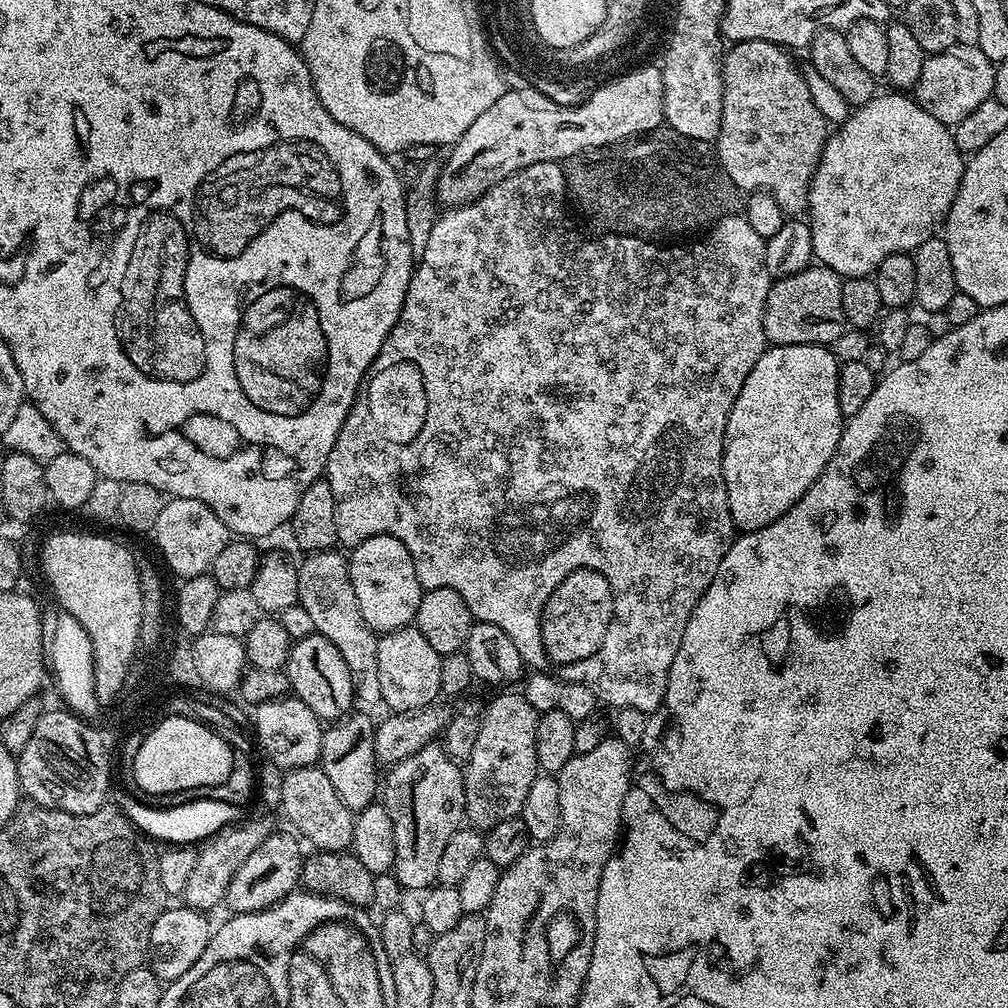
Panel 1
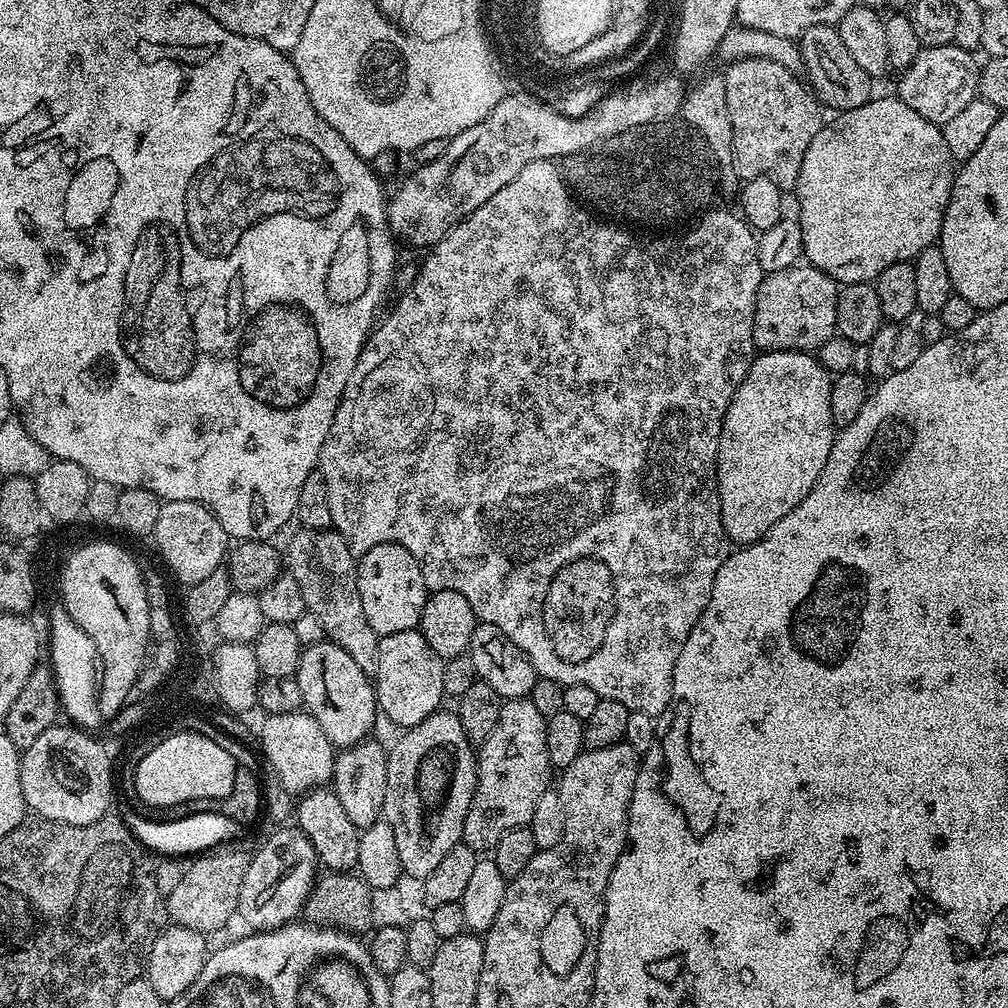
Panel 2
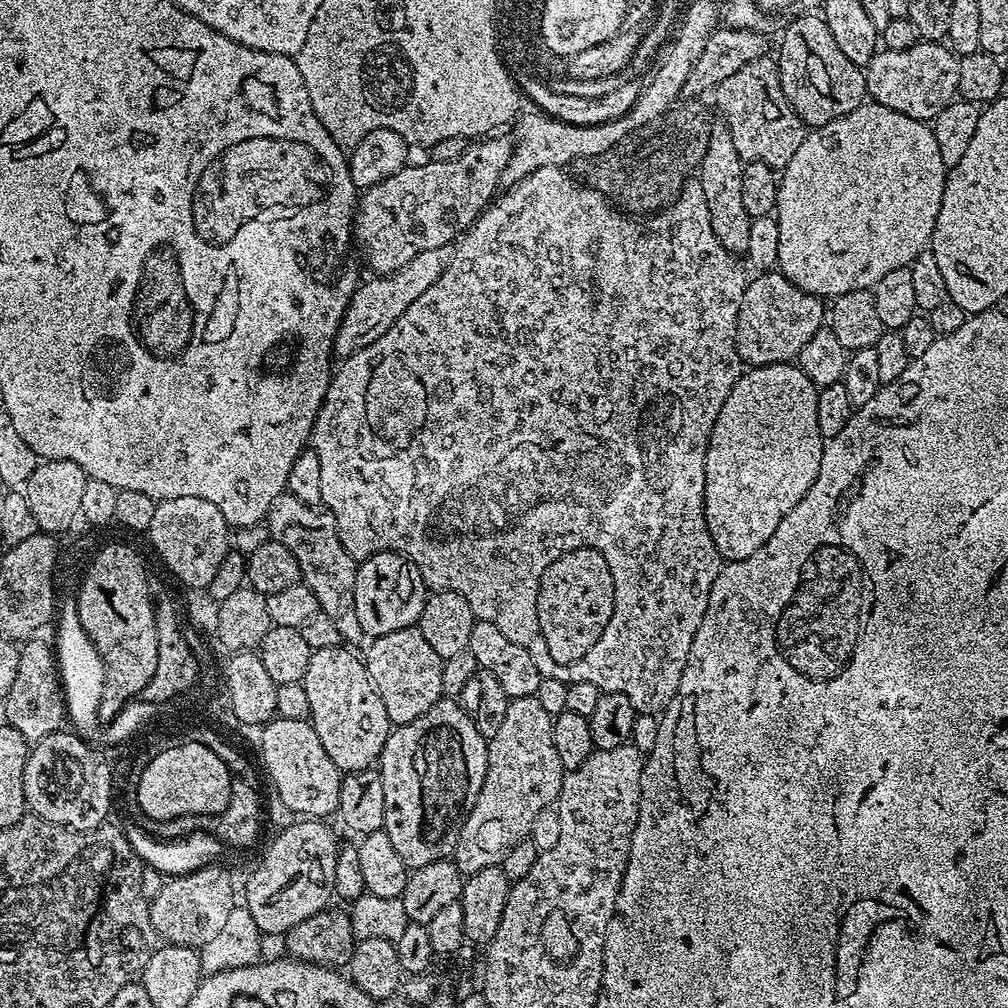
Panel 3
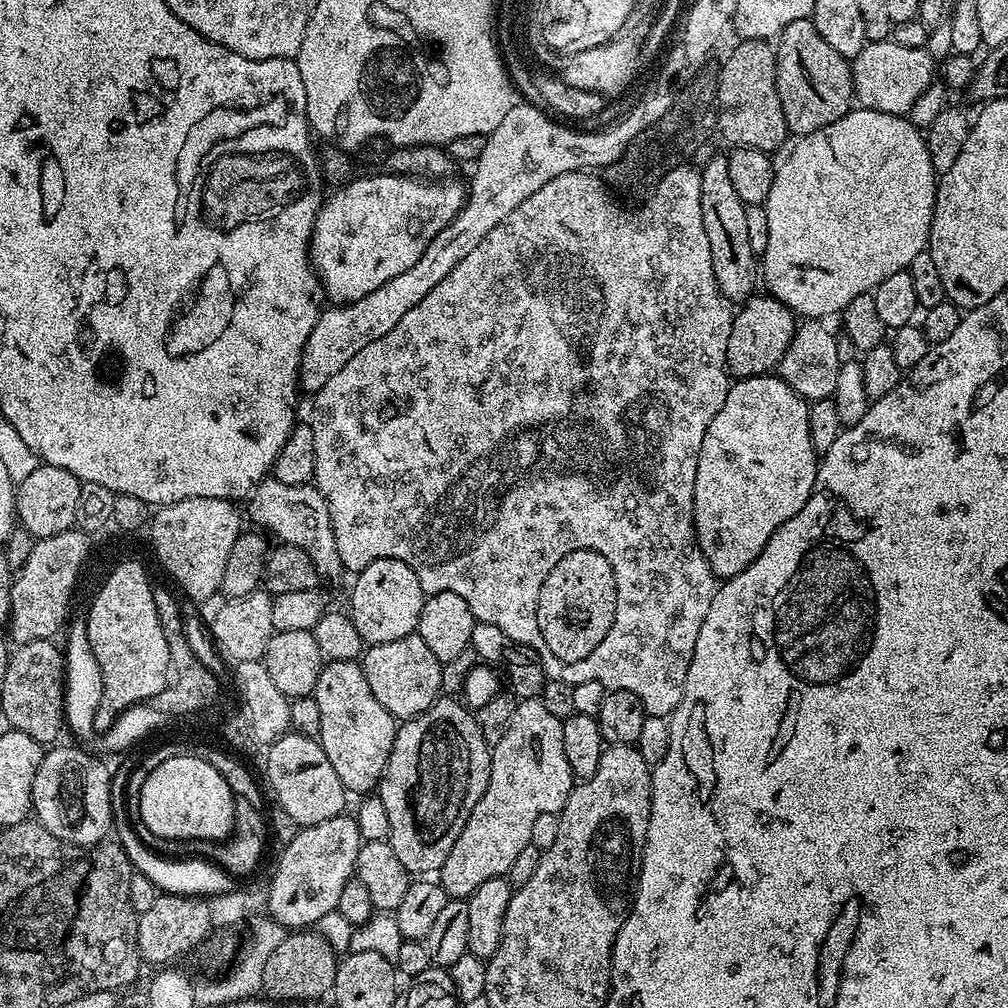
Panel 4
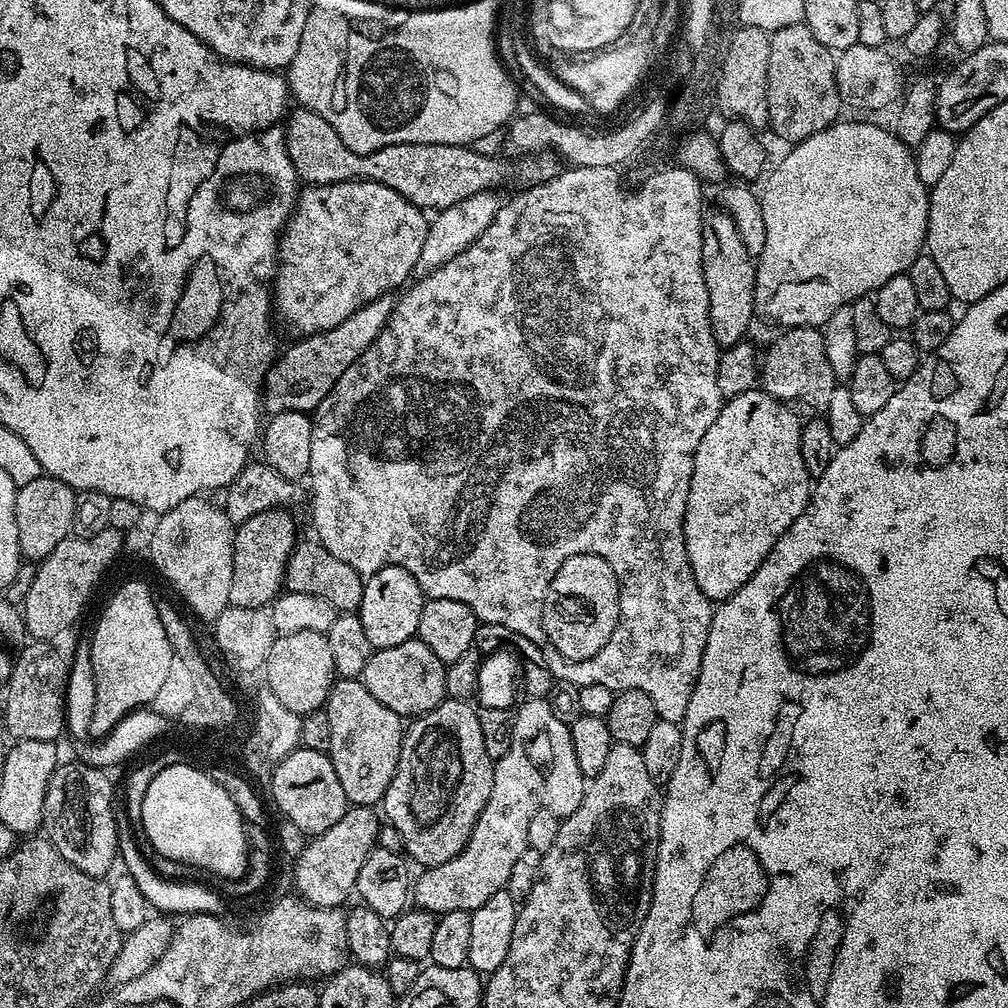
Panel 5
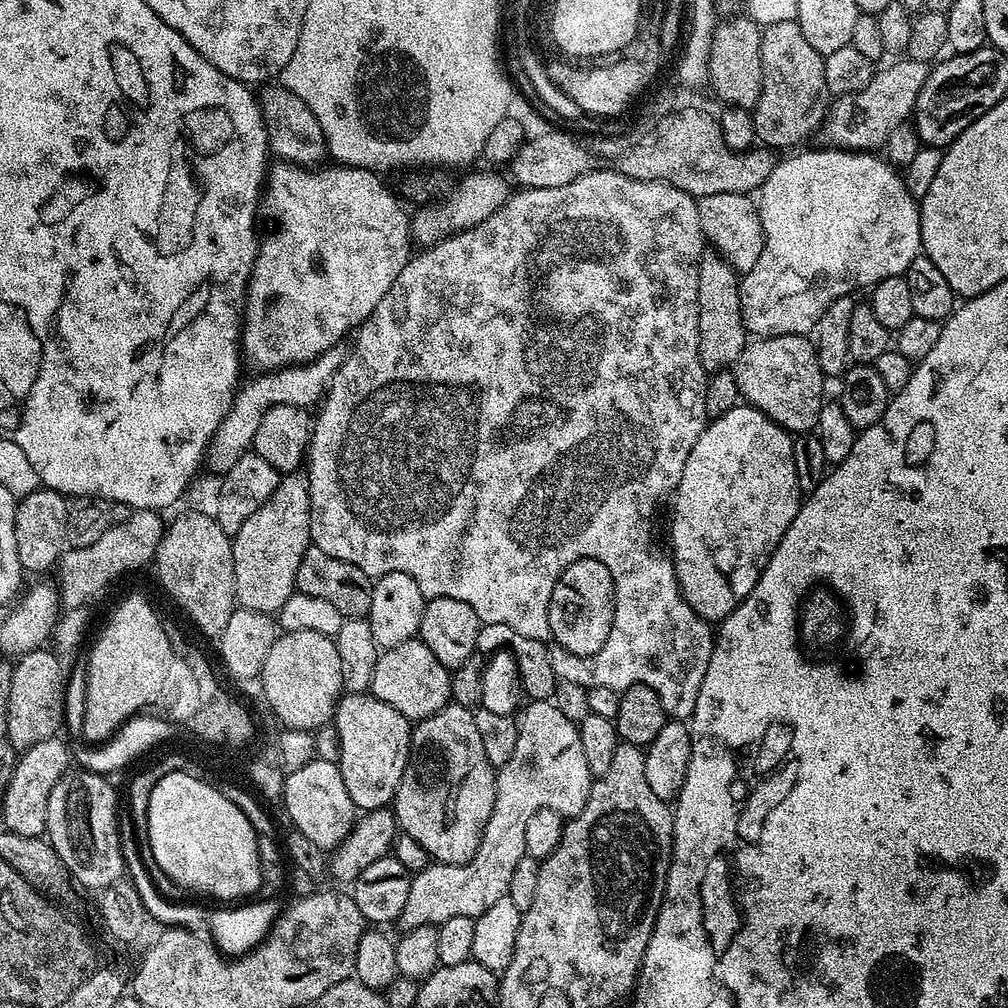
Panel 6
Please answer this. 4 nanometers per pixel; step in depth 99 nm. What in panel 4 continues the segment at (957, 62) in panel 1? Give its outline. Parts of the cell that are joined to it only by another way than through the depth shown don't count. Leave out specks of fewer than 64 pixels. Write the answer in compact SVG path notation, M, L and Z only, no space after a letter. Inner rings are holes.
M892 38L865 43L862 51L850 60L855 103L875 112L907 113L912 103L933 83L932 67L934 61L927 47L898 46Z

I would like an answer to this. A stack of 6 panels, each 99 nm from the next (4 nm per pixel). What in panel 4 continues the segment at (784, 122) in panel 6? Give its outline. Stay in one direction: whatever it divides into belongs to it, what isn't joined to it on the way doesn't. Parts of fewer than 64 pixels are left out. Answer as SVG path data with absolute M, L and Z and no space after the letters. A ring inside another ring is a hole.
M811 19L790 22L775 37L776 94L793 137L803 138L838 122L854 104L849 61L818 30Z

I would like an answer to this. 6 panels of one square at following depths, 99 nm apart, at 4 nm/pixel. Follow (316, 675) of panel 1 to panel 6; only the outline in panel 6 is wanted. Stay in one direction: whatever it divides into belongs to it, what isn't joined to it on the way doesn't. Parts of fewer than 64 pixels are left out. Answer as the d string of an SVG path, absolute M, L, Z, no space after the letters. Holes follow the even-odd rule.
M362 692L341 695L336 706L334 723L338 730L340 773L342 782L346 782L346 794L350 794L350 802L354 802L354 806L361 813L389 807L396 799L398 782L402 782L402 774L408 765L413 725L398 710L394 710L394 706L382 702L374 695Z

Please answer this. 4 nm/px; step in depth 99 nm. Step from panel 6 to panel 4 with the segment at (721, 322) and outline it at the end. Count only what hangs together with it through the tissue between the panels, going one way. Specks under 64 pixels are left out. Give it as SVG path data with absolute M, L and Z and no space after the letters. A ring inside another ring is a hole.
M727 155L710 157L705 162L704 168L699 169L699 174L702 226L706 226L706 239L710 242L710 258L716 285L725 300L740 306L758 288L758 258L754 250L750 250L750 237L746 231L746 205L738 198L730 182Z

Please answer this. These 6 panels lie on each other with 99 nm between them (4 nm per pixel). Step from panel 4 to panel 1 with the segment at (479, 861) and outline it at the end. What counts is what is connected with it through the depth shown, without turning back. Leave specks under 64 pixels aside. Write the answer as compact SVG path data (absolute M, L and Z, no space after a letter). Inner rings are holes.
M504 690L483 709L478 739L466 762L464 772L464 814L467 823L477 830L515 820L526 802L526 794L538 775L536 762L536 727L539 715L516 690Z

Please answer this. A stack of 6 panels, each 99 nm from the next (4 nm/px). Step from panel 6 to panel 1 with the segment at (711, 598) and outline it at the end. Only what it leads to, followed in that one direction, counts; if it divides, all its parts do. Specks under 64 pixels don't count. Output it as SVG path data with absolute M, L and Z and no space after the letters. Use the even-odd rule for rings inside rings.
M777 344L764 351L750 370L730 410L722 462L732 523L741 533L762 530L786 514L830 462L846 419L838 410L839 373L831 347L823 344Z

